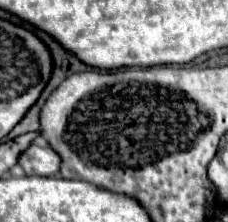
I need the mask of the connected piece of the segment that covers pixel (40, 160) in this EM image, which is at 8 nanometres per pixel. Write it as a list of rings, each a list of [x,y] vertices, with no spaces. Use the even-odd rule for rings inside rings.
[[[30,145],[26,151],[20,153],[18,163],[26,175],[46,177],[46,175],[58,175],[60,171],[60,157],[52,147]]]

